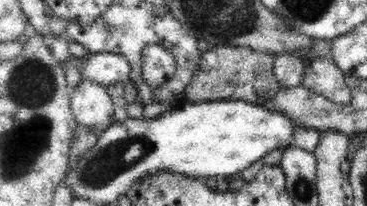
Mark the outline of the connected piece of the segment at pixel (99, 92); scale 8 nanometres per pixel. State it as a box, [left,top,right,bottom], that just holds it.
[70,79,116,137]

